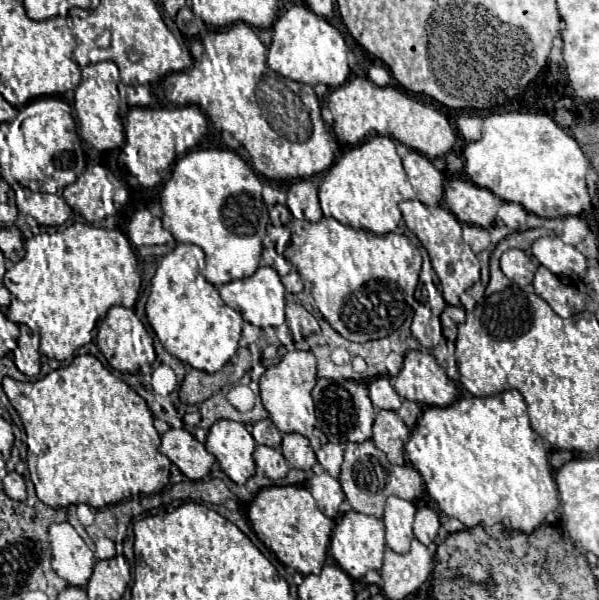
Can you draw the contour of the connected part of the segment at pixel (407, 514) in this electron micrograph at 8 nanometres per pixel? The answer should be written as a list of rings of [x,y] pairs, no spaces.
[[[389,496],[385,504],[385,530],[387,530],[387,546],[397,552],[405,554],[409,552],[409,544],[413,540],[413,516],[415,516],[415,504],[401,500],[397,496]]]

